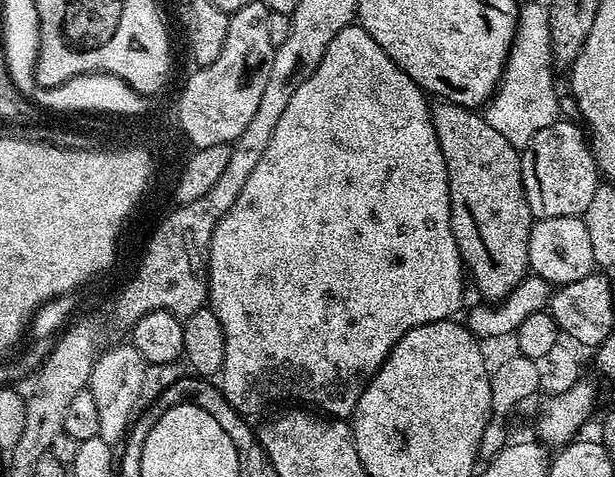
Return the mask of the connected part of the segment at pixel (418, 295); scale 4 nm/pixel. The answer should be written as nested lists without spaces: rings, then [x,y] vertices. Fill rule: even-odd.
[[[359,24],[342,28],[342,32],[338,32],[338,36],[334,36],[334,40],[330,40],[330,48],[326,48],[326,56],[322,56],[318,68],[314,68],[314,72],[310,77],[302,84],[298,84],[298,92],[294,92],[294,97],[290,99],[290,104],[278,119],[278,128],[274,128],[274,137],[266,147],[262,160],[258,160],[257,166],[254,167],[254,172],[250,172],[250,176],[246,179],[246,184],[238,192],[238,198],[234,200],[234,204],[224,216],[216,219],[216,227],[212,233],[210,248],[208,249],[207,305],[218,316],[218,324],[222,324],[222,336],[226,336],[226,360],[222,360],[222,368],[218,375],[220,391],[224,393],[226,400],[230,400],[233,408],[245,416],[253,416],[252,414],[258,413],[259,410],[266,409],[271,402],[280,402],[285,398],[286,401],[292,402],[288,404],[303,404],[305,407],[315,408],[317,411],[333,418],[351,419],[356,413],[356,405],[362,396],[362,392],[368,387],[368,381],[377,374],[381,364],[387,360],[388,354],[398,344],[398,340],[402,340],[402,336],[406,336],[406,332],[410,332],[422,324],[446,322],[456,316],[456,313],[460,310],[460,305],[464,302],[464,282],[466,286],[466,267],[460,261],[458,244],[454,240],[454,232],[450,228],[448,169],[446,168],[446,160],[442,156],[442,148],[438,144],[438,136],[434,132],[429,99],[420,86],[414,84],[414,80],[410,80],[410,76],[406,76],[406,72],[402,72],[402,68],[398,68],[398,64],[394,64],[394,60],[390,60],[390,56],[386,56],[386,52],[382,52],[382,48],[378,48],[378,44],[374,40],[374,36],[370,36],[370,32],[363,30]]]

